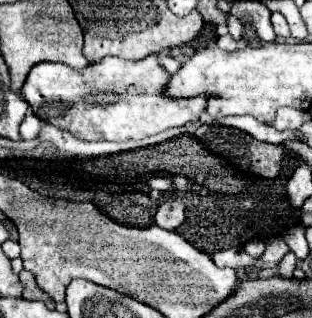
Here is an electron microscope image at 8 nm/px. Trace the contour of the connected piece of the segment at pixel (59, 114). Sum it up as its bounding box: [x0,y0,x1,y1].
[22,55,208,141]

